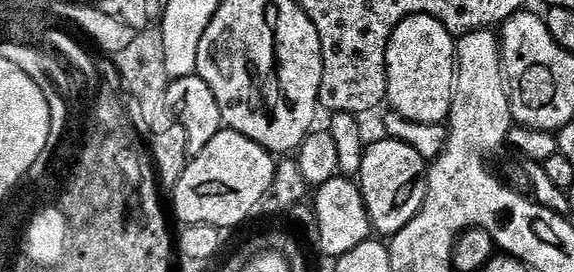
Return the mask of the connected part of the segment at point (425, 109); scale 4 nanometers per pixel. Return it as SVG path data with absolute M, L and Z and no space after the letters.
M409 16L396 26L386 51L386 100L397 115L421 124L440 124L454 105L456 79L456 40L434 16Z

